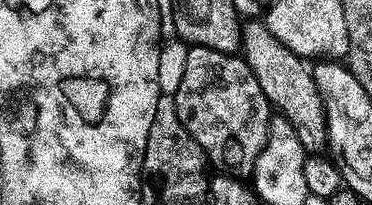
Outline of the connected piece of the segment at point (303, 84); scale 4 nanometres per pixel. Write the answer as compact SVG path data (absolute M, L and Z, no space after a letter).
M261 19L243 23L240 52L271 107L296 131L302 148L308 154L323 153L328 144L326 111L307 63L273 36Z

